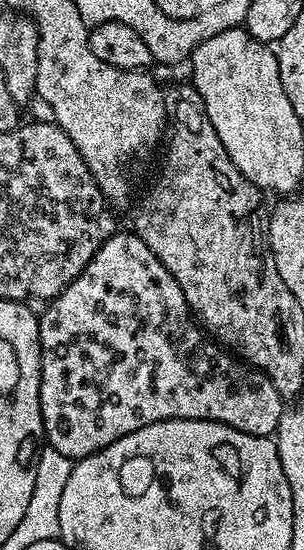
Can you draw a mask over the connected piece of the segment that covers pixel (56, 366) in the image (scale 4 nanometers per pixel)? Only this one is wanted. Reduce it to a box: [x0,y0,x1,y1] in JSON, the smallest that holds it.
[38,233,286,461]

